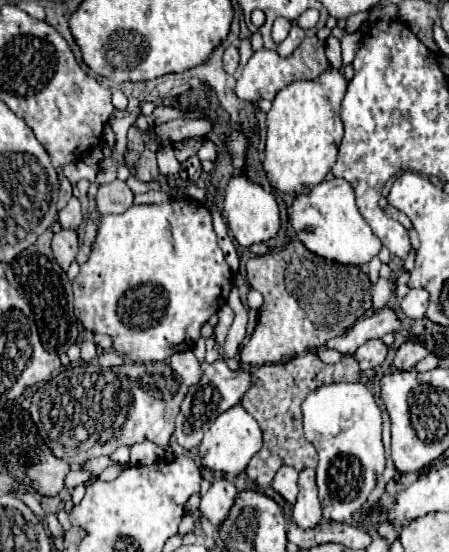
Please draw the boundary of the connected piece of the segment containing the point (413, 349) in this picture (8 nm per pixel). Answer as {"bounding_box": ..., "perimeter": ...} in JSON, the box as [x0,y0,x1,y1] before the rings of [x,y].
{"bounding_box":[392,338,428,370],"perimeter":[[[410,338],[398,348],[398,352],[396,352],[394,360],[392,360],[392,368],[410,370],[426,356],[428,356],[428,348],[424,346],[424,342],[416,340],[416,338]]]}

